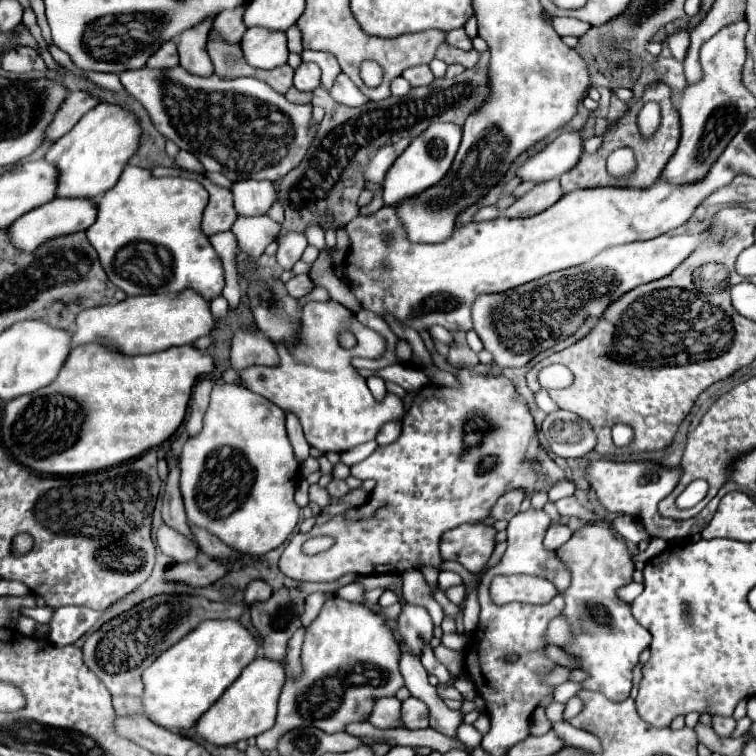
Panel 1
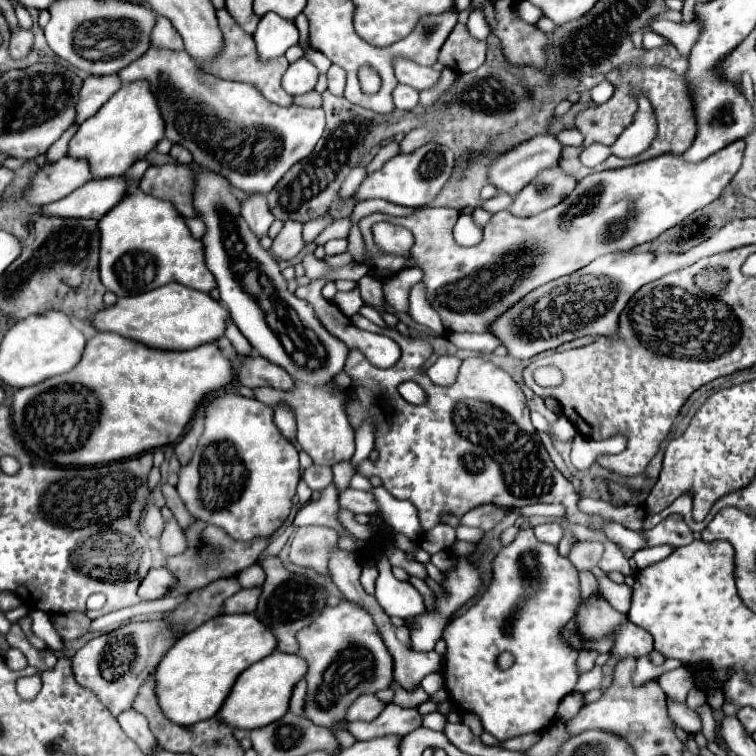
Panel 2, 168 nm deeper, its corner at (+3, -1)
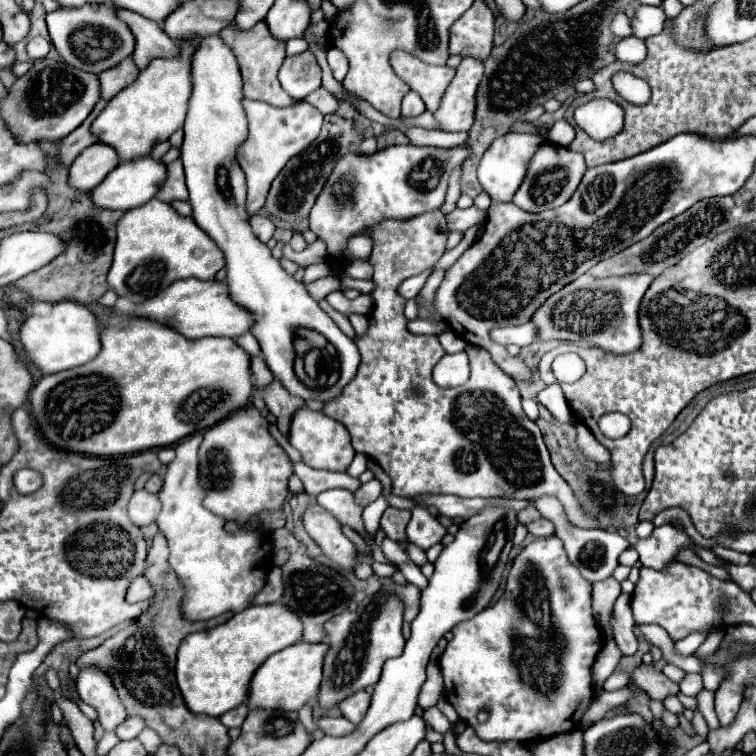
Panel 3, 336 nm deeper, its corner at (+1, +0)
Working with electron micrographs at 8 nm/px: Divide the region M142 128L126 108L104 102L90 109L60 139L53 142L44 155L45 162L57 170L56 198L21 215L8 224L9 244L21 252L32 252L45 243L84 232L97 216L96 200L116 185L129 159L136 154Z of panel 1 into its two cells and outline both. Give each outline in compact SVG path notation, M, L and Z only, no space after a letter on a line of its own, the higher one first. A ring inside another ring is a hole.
M104 102L90 109L44 155L45 162L57 170L56 198L99 200L116 185L129 159L136 154L142 128L126 108Z
M54 198L8 224L6 235L14 249L32 252L53 239L84 232L93 225L96 216L96 200Z

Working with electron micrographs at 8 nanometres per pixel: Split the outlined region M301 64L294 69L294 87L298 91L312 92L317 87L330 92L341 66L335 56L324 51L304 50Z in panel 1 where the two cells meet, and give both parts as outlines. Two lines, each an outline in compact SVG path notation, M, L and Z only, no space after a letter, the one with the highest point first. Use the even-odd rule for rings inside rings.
M304 50L300 57L302 62L312 62L318 65L322 72L320 87L330 92L335 84L335 79L341 73L341 66L335 56L324 51Z
M301 62L294 69L294 87L298 91L312 92L320 87L322 72L318 65L312 62Z

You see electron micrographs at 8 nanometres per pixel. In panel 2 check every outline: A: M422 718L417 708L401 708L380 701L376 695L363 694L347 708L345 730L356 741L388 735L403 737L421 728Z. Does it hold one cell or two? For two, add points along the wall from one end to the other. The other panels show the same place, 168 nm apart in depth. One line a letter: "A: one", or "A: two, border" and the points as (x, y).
A: two, border (386, 703), (379, 713), (369, 721), (345, 721)

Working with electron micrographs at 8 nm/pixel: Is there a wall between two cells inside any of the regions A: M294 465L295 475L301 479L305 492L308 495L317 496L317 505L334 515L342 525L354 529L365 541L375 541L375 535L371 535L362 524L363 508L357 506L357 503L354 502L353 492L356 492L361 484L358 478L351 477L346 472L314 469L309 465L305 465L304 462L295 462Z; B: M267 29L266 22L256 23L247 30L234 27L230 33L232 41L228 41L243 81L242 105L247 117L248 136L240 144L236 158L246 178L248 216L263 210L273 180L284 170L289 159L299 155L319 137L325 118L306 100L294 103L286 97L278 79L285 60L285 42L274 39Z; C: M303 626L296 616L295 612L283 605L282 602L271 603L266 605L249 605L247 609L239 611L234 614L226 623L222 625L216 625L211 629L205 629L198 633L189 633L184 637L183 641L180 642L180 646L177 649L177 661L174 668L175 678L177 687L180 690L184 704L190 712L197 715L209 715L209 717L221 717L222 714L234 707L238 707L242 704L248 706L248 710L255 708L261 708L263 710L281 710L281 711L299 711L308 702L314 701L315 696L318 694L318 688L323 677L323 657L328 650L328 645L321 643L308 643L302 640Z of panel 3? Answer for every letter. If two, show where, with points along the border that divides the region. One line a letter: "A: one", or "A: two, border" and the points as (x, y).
A: two, border (352, 492), (347, 488), (333, 487), (323, 490), (316, 495)
B: two, border (244, 98), (264, 101), (274, 106), (289, 106), (294, 103)
C: two, border (300, 641), (298, 640), (274, 652), (253, 673), (249, 680), (245, 703)

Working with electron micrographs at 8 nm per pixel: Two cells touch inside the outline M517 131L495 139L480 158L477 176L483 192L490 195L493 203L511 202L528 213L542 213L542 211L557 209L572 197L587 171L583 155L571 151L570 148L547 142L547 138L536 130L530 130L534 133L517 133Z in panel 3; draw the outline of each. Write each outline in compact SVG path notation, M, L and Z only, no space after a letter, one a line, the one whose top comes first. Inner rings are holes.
M530 130L534 133L517 133L517 131L495 139L480 158L477 170L478 182L483 188L483 192L490 195L493 203L513 201L516 191L528 173L530 160L536 154L537 148L540 148L541 144L547 143L547 138L536 130Z
M549 142L541 144L530 160L528 173L511 203L528 213L542 213L542 211L557 209L572 197L586 171L585 159L580 152Z

